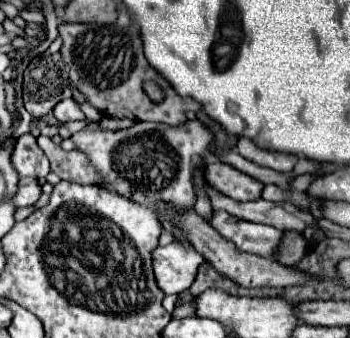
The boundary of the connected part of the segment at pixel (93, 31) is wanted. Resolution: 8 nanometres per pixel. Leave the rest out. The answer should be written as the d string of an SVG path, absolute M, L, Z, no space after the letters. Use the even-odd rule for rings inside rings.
M61 23L59 25L59 33L63 39L63 49L61 49L61 57L65 61L65 67L69 71L69 79L73 83L73 87L77 87L79 91L83 91L87 95L87 101L97 107L103 113L109 113L111 117L127 117L127 119L137 119L137 121L157 121L157 123L165 123L165 125L173 125L173 127L181 127L183 123L187 123L187 111L195 109L195 101L193 99L183 99L169 83L165 83L165 77L161 77L145 59L143 55L143 41L139 35L139 29L135 27L117 27L117 25L95 25L95 23ZM143 81L157 81L163 91L165 91L165 99L161 103L153 103L145 91L143 91Z

